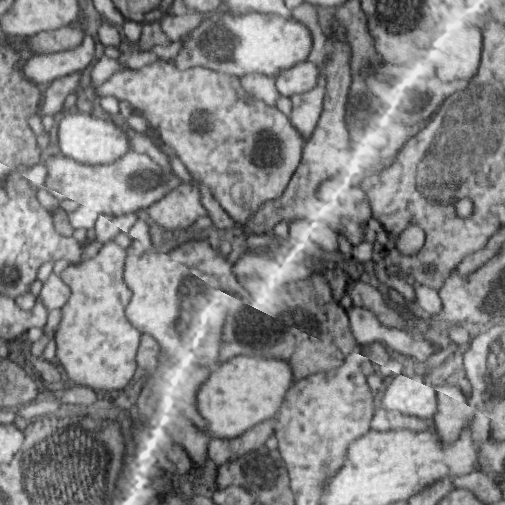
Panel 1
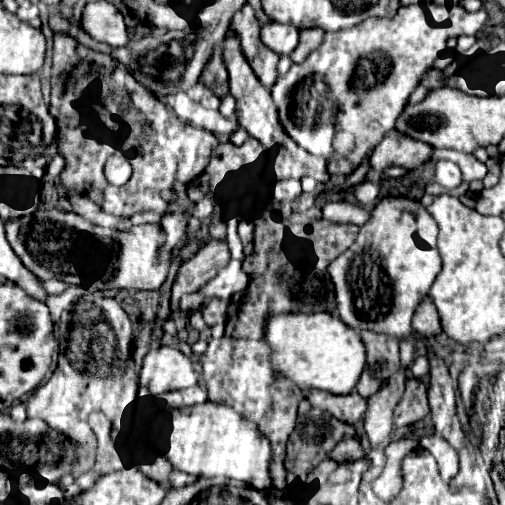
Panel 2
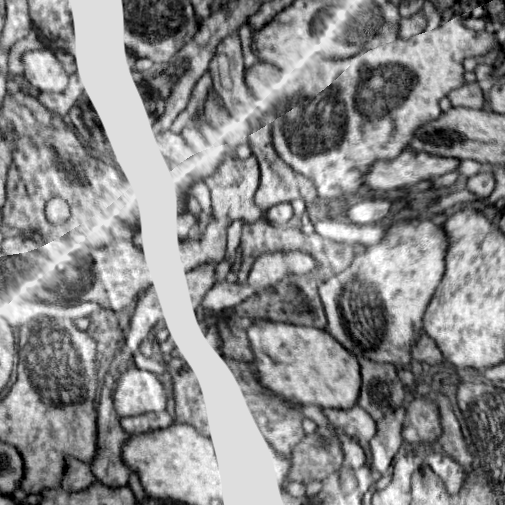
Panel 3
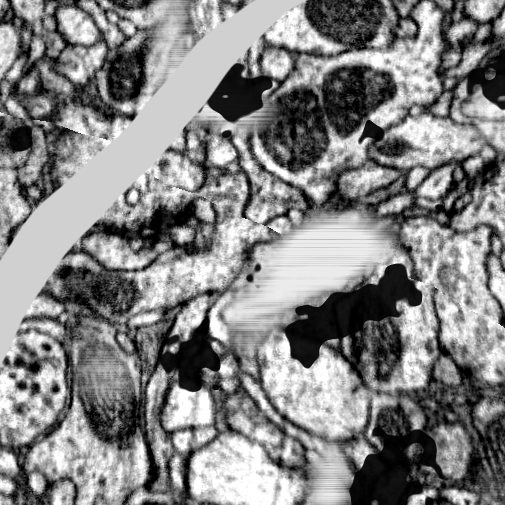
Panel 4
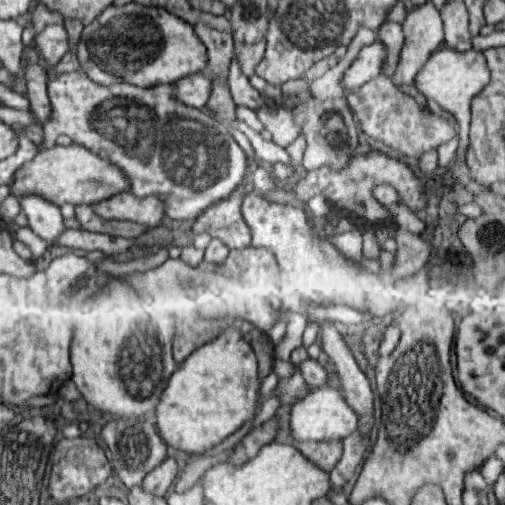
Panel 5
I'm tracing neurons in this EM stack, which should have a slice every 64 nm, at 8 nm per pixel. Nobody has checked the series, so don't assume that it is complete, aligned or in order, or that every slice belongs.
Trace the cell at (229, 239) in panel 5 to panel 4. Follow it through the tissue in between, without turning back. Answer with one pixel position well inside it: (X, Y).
(271, 198)

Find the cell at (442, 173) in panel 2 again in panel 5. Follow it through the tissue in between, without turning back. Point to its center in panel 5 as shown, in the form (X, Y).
(44, 217)

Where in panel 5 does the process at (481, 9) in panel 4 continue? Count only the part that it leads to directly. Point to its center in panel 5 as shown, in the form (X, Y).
(2, 39)

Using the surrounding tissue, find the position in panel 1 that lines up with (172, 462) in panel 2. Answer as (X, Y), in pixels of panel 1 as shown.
(407, 488)

